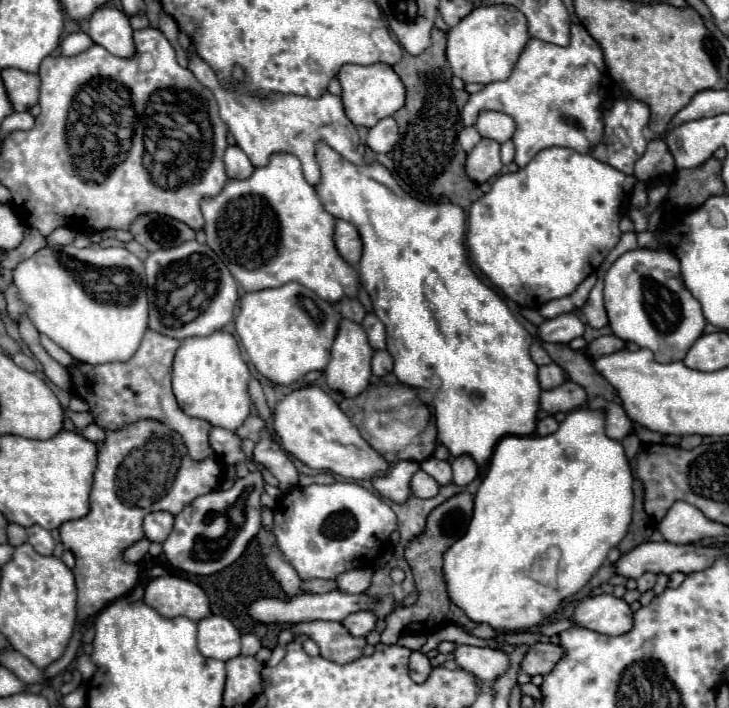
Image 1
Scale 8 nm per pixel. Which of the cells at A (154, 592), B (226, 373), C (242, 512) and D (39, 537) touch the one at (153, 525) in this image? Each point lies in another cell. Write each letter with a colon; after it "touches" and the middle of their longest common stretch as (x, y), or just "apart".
A: apart
B: apart
C: touches (171, 530)
D: apart

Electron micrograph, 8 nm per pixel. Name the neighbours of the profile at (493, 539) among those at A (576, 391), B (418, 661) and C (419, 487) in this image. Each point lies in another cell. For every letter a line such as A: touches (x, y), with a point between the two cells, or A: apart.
A: touches (576, 408)
B: apart
C: apart

